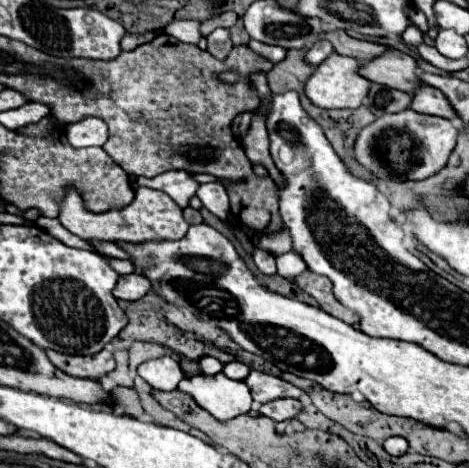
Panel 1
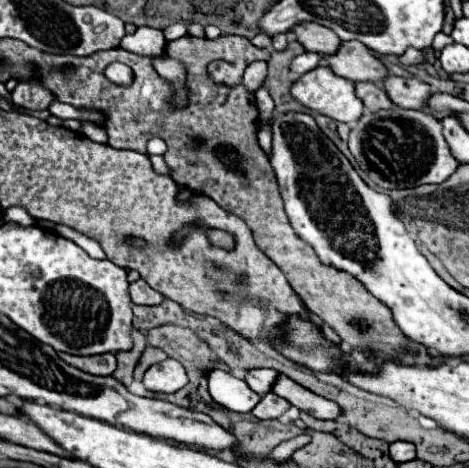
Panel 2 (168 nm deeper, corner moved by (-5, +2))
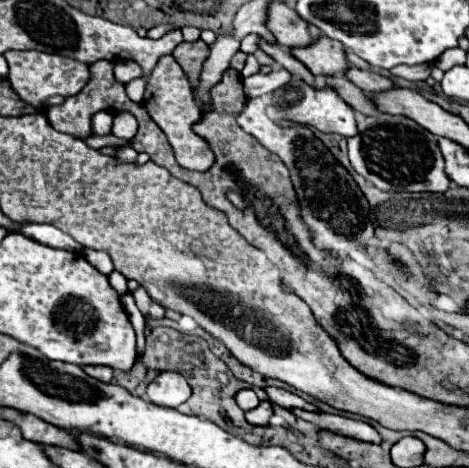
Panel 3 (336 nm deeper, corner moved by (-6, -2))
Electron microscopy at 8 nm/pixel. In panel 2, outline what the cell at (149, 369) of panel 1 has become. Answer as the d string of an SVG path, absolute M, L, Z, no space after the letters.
M165 359L163 363L149 367L143 379L143 385L147 387L147 391L167 393L167 395L185 387L185 383L187 383L185 369L175 359Z

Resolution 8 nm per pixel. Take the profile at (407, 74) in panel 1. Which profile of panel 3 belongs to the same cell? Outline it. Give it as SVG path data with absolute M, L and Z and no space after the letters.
M322 35L316 43L308 47L296 47L292 49L292 55L300 59L312 75L344 75L350 69L350 63L346 59L342 43Z

